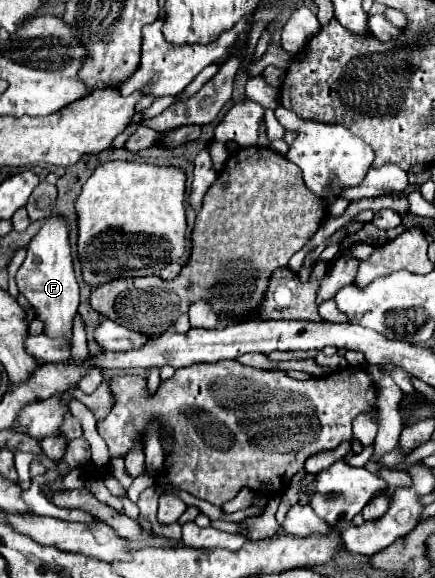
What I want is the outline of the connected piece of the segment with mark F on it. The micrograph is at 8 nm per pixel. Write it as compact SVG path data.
M52 217L44 223L40 233L32 239L26 251L26 259L16 273L18 291L32 305L36 319L44 323L44 335L52 339L70 339L72 323L80 303L78 283L72 269L72 255L68 243L68 229L64 217Z

